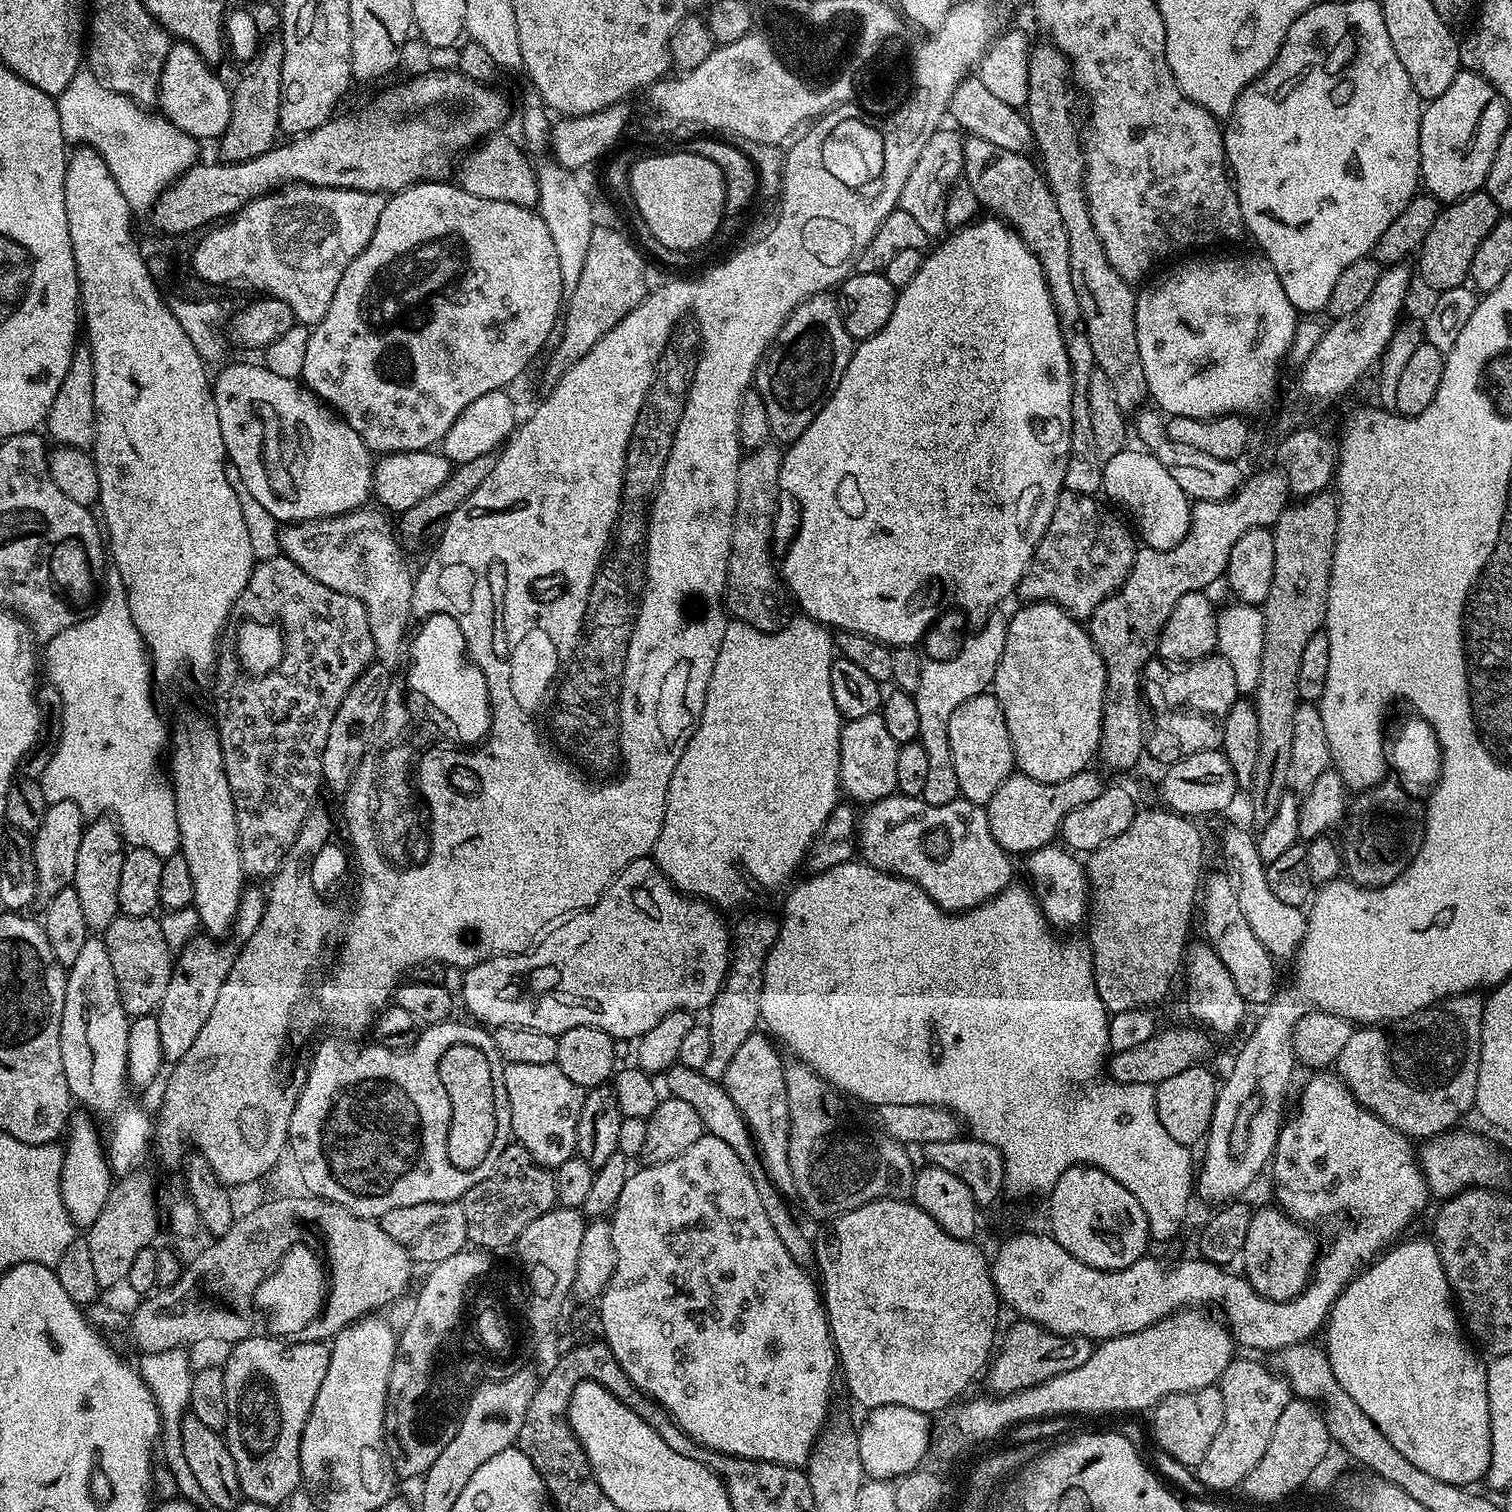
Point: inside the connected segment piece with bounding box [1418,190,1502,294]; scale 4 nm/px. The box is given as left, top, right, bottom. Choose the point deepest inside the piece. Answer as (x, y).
(1445, 255)

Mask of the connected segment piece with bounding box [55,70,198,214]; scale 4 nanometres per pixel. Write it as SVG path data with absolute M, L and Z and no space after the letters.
M92 71L76 72L74 78L70 78L70 86L66 86L66 90L62 90L62 94L55 97L55 101L65 141L72 143L73 140L73 145L93 148L104 159L114 182L118 184L118 190L122 190L122 198L126 198L133 213L151 213L156 205L156 199L168 189L168 185L174 183L183 172L190 170L193 164L197 163L198 141L193 136L178 131L168 120L147 116L144 113L147 111L140 104L128 96L107 89Z

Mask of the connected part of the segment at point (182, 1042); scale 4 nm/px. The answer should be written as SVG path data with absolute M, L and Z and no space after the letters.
M196 934L175 957L170 986L166 986L166 994L162 994L162 1002L155 1013L165 1061L178 1061L186 1050L190 1050L206 1018L210 1018L214 1002L218 1002L218 990L222 990L222 982L226 982L226 974L232 969L232 956L216 944L219 943L213 937Z

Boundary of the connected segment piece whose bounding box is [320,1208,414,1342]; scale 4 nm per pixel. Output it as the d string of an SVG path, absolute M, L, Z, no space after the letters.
M345 1208L333 1210L332 1216L326 1217L324 1232L328 1235L334 1274L332 1304L320 1331L321 1341L328 1342L360 1317L384 1310L380 1308L394 1303L412 1280L414 1261L401 1244L394 1242L394 1238L380 1228L379 1223L356 1216Z

